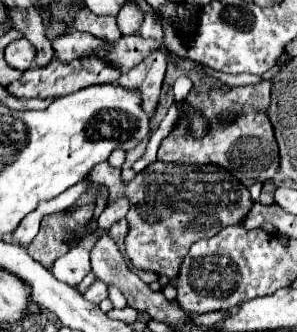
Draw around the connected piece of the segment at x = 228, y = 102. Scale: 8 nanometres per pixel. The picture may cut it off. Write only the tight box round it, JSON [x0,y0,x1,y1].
[158,81,280,187]

